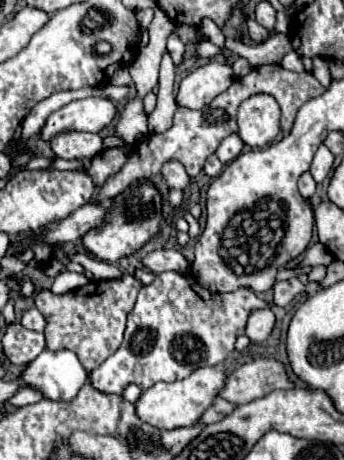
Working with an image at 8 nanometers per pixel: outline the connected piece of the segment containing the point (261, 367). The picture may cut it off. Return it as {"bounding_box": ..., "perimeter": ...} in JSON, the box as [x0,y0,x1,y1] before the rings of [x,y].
{"bounding_box":[220,359,294,405],"perimeter":[[[254,359],[226,375],[226,385],[220,391],[220,397],[234,405],[242,405],[264,397],[270,391],[290,387],[294,385],[288,381],[282,363],[276,359]]]}

